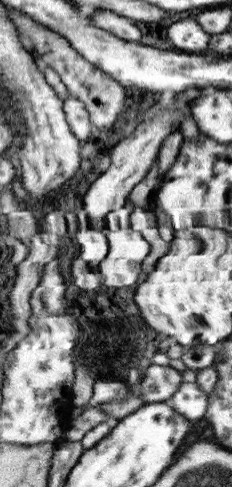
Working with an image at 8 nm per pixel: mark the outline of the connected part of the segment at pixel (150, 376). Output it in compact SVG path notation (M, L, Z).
M152 364L136 388L145 404L150 404L168 402L183 383L182 372L178 369Z

